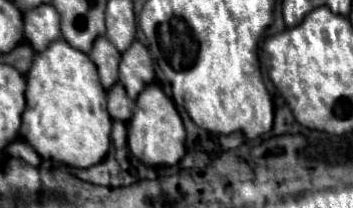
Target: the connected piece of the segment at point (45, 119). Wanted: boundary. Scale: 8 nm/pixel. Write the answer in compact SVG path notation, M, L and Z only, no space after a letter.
M56 40L46 52L36 54L26 74L26 120L20 136L36 140L32 148L42 156L72 168L98 164L110 148L112 118L106 110L106 90L88 54L70 48L66 40Z

